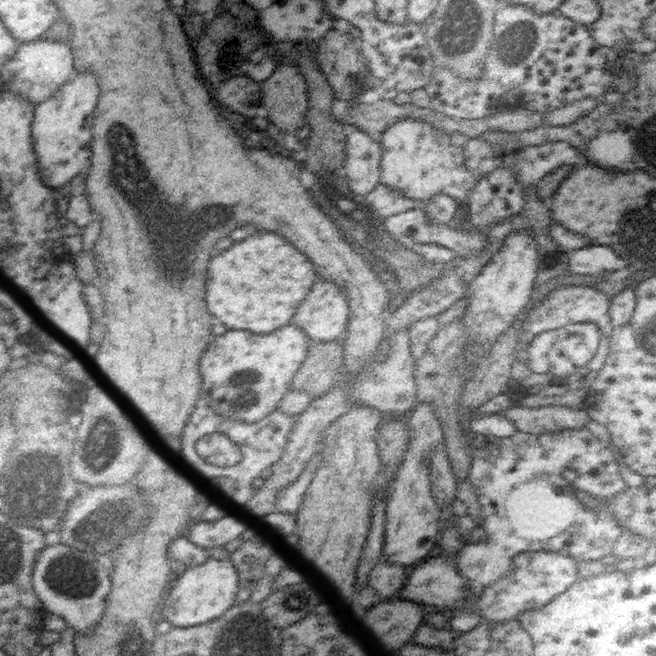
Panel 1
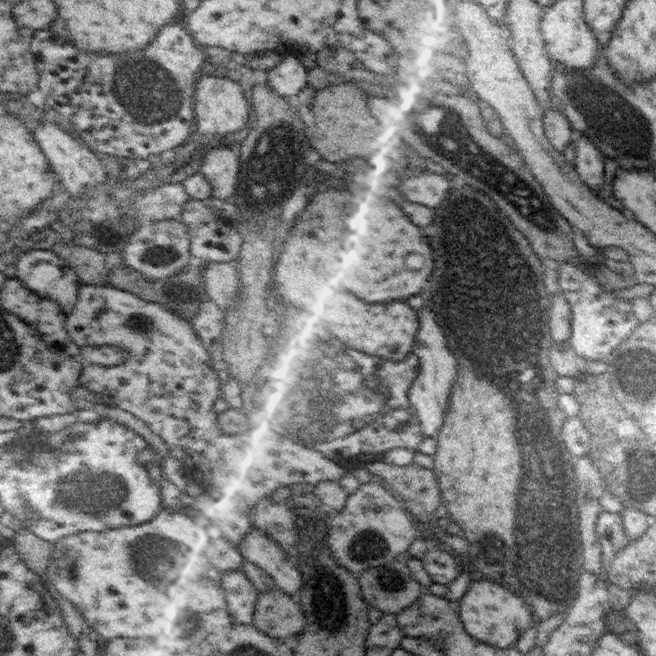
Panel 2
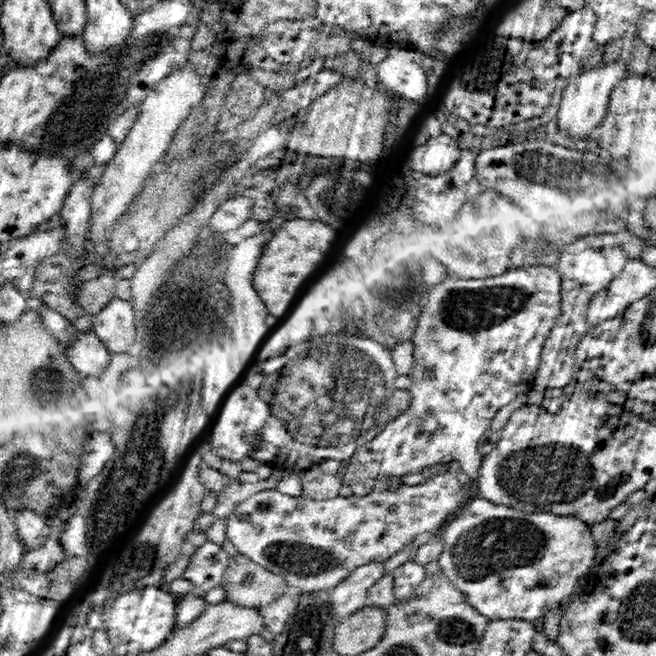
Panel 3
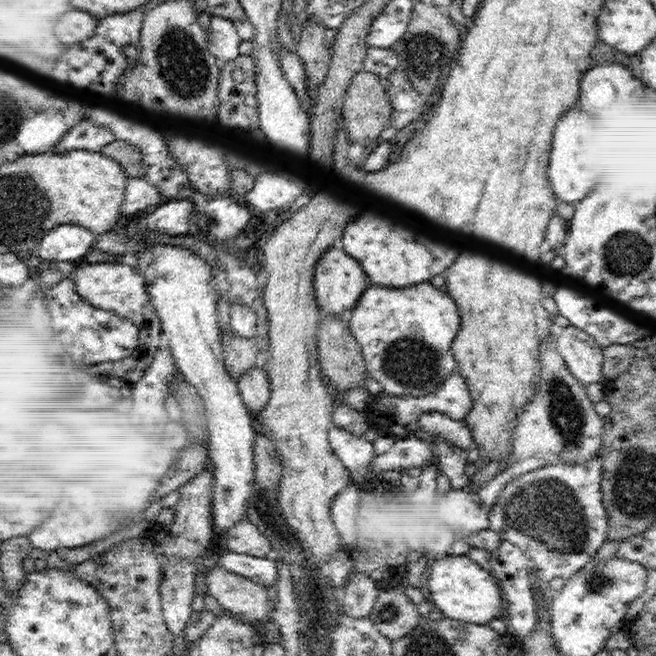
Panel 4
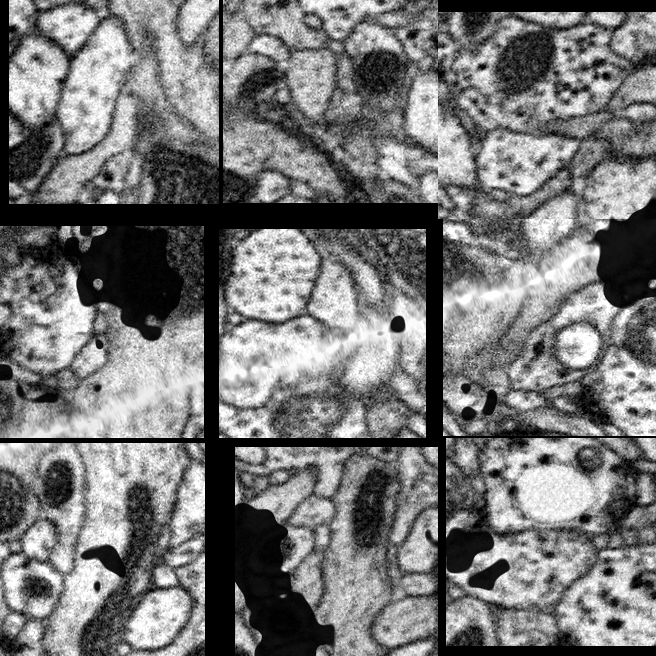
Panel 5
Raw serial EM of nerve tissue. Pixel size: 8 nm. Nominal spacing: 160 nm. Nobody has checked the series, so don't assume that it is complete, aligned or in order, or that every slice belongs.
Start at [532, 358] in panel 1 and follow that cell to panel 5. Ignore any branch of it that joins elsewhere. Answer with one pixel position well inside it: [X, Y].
[577, 346]

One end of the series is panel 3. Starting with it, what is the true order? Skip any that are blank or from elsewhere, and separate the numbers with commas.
3, 2, 5, 1, 4

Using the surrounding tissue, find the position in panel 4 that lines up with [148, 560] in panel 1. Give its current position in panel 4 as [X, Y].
[525, 561]

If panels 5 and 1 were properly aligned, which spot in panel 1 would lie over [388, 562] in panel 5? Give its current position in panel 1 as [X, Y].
[360, 567]

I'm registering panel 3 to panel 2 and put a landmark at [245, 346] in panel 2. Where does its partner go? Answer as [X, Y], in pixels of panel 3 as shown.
[386, 327]

